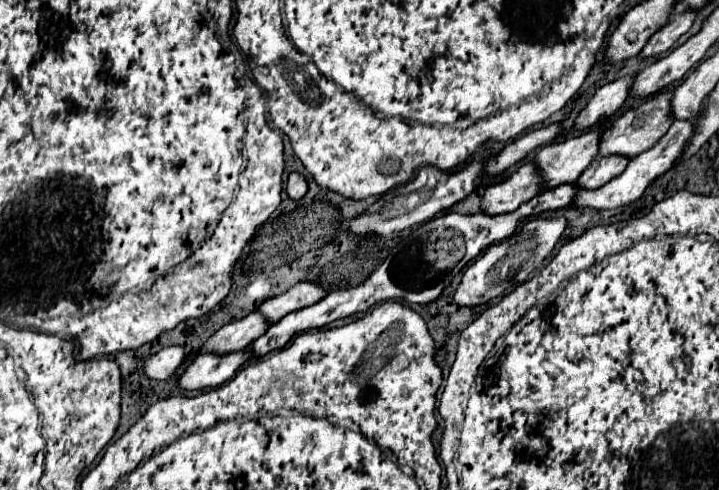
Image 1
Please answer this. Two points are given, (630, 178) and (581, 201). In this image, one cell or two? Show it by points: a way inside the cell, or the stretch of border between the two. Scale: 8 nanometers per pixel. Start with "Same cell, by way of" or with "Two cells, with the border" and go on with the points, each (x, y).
Same cell, by way of (605, 194)

